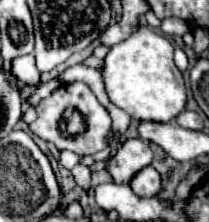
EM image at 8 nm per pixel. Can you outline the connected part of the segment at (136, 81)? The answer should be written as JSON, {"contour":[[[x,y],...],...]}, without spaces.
{"contour":[[[139,25],[125,41],[113,45],[99,69],[109,99],[137,121],[171,121],[187,103],[181,71],[173,63],[173,45],[163,35]]]}

